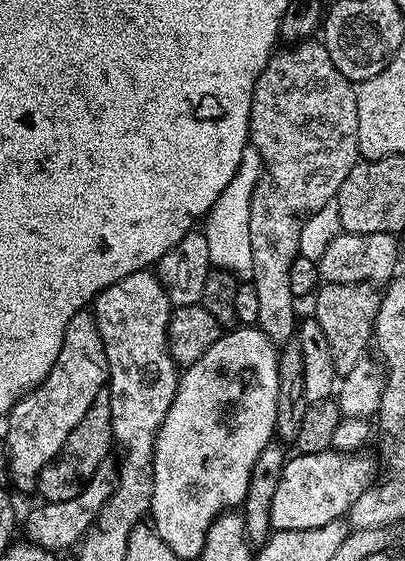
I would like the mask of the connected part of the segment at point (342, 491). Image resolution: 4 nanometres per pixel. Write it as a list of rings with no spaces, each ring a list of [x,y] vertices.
[[[331,448],[319,453],[291,456],[280,475],[280,483],[276,483],[276,495],[272,495],[271,530],[298,531],[308,527],[324,527],[324,523],[345,518],[352,503],[356,503],[362,492],[375,484],[377,477],[374,476],[379,465],[375,461],[366,451],[339,453]]]

